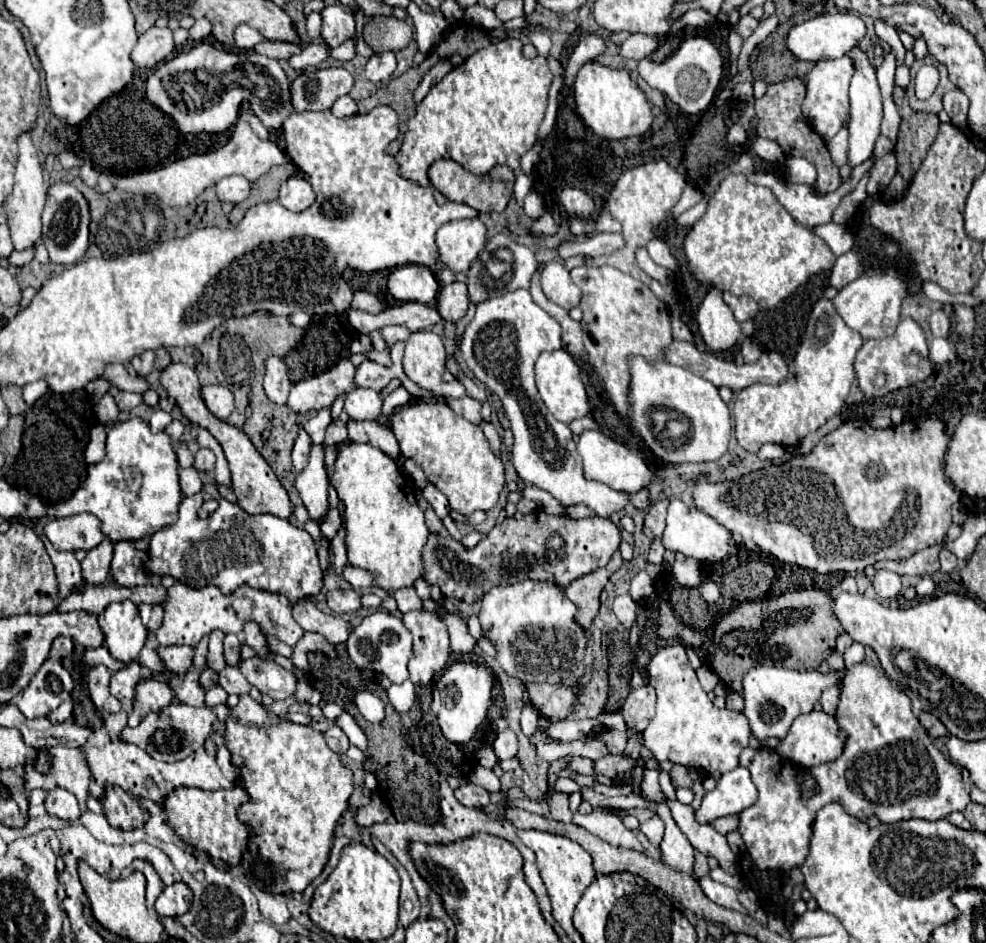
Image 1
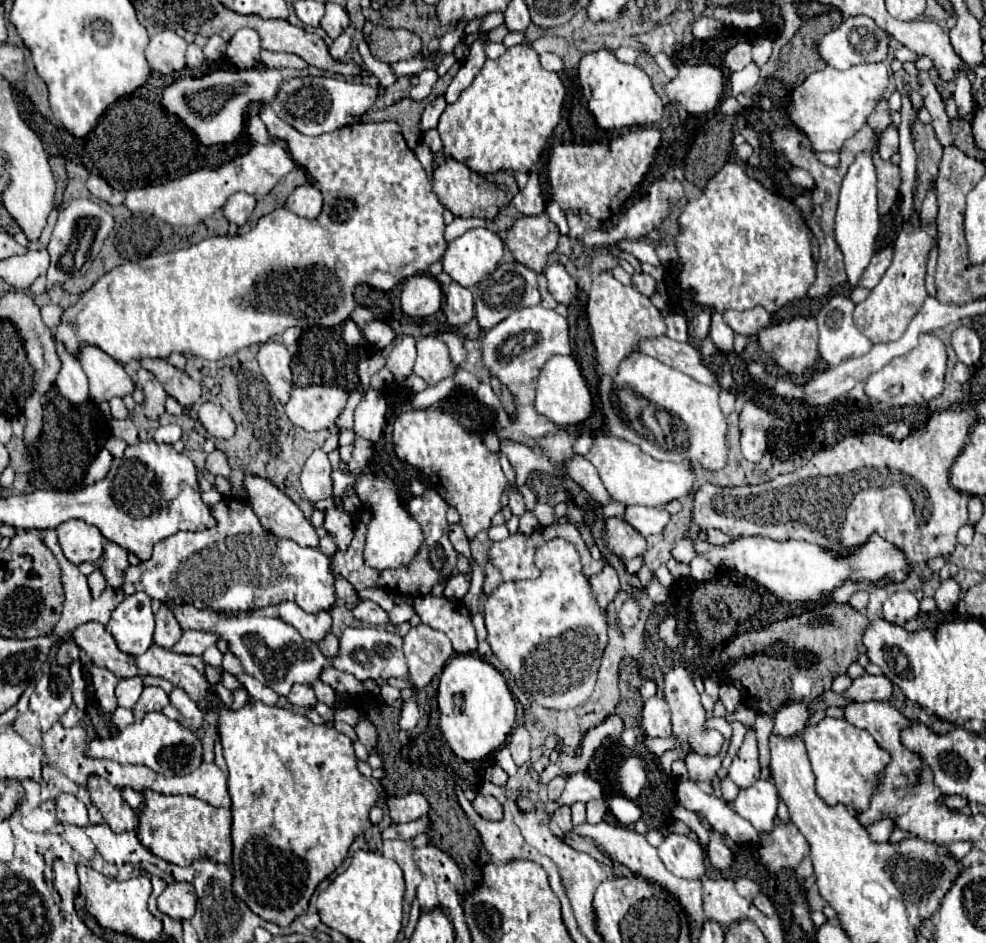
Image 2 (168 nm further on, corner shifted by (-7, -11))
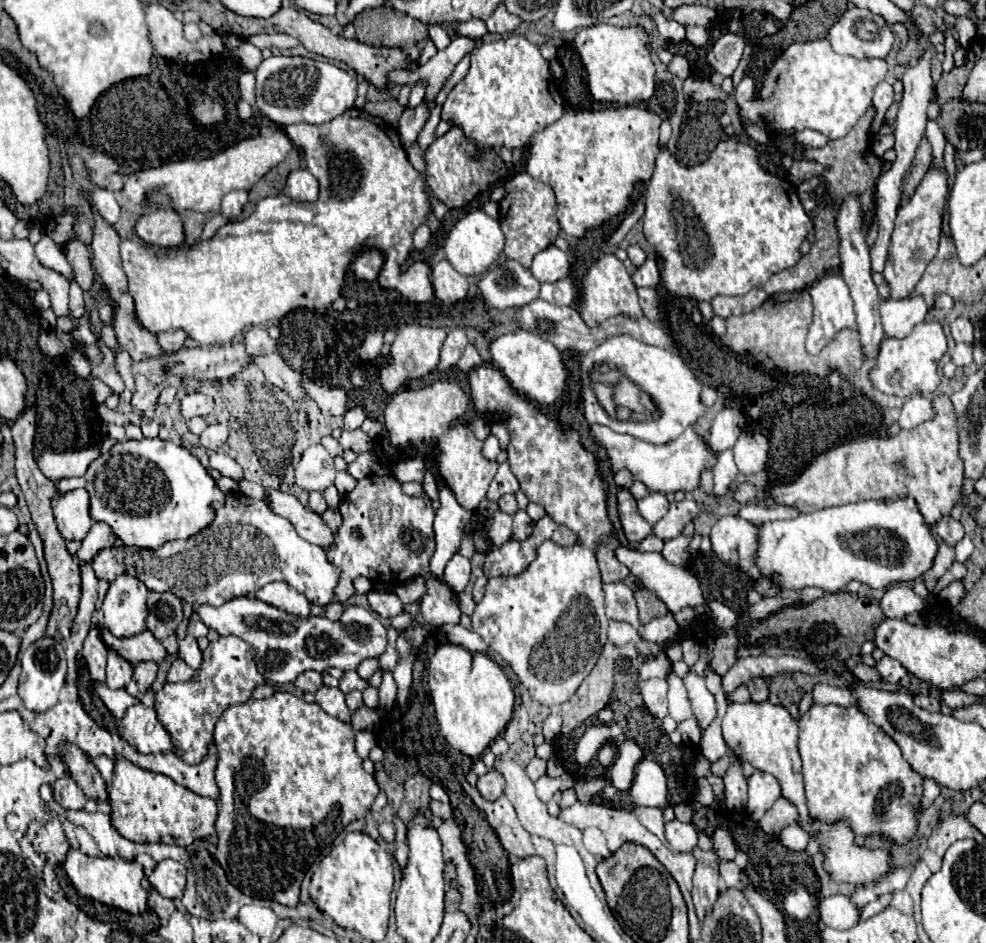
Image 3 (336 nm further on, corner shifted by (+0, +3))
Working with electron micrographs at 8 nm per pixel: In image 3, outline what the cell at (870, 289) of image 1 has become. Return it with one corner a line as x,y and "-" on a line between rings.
930,169
924,175
922,183
918,185
910,203
898,207
894,233
892,233
890,247
888,247
886,269
882,271
884,281
890,287
890,299
900,301
900,299
910,297
910,293
914,291
916,283
920,281
926,265
934,259
934,255
938,251
940,231
942,231
942,215
944,215
946,195
948,195
946,171
944,169

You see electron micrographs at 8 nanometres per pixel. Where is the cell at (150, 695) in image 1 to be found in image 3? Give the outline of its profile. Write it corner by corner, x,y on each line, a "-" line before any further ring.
144,661
144,663
136,665
134,667
132,681
126,685
126,691
132,697
138,697
140,699
146,693
146,689
150,689
150,685
154,683
156,673
158,673
158,665
154,661

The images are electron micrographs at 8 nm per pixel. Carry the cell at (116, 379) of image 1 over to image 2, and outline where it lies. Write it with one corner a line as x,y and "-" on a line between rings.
79,343
79,351
77,351
77,359
83,367
83,371
87,373
89,379
89,391
91,391
91,399
93,401
109,401
111,397
123,397
127,393
133,393
133,381
127,375
127,371
123,369
121,363
117,363
115,359
111,359
105,351
101,351
99,347
91,345
91,343

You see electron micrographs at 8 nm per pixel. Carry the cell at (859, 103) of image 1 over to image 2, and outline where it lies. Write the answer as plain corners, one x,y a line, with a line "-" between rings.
859,153
853,165
847,171
847,177
841,187
839,209
835,217
835,237
845,257
845,271
849,277
851,289
859,287
859,279
867,269
871,257
875,255
875,239
879,233
879,215
877,215
877,177
871,163
871,153

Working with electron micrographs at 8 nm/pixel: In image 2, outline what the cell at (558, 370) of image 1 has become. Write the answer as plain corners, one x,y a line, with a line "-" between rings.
555,355
551,357
539,377
537,377
537,389
535,389
535,411
543,417
551,419
555,425
577,425
585,421
591,413
591,395
585,385
585,379
581,377
581,371
573,357

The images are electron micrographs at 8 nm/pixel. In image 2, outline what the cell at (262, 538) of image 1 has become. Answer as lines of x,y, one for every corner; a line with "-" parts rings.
227,497
211,507
217,525
197,533
175,533
169,539
155,545
153,557
137,565
127,567
123,573
121,591
131,595
135,591
145,591
151,599
157,601
177,601
181,599
195,609
225,611
225,613
247,613
267,605
277,605
281,601
295,601
307,613
331,611
335,605
335,577
329,569
329,557
319,549
301,547
291,539
279,539
273,533
267,533
257,515
251,511
251,505
241,499

